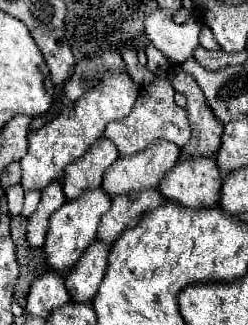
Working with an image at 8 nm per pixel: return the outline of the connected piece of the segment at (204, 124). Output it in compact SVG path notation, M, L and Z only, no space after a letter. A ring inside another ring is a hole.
M175 68L169 72L169 78L173 82L173 88L177 92L183 92L187 96L187 112L189 112L189 124L191 124L191 140L183 148L183 156L197 156L197 154L215 154L221 144L223 124L219 118L215 118L213 110L209 108L203 90L193 80L193 76L179 72L181 68Z

